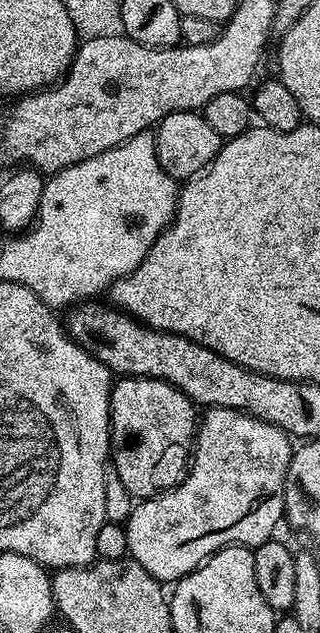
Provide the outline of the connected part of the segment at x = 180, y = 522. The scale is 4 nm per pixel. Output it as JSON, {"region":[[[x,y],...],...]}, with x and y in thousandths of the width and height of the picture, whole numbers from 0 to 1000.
{"region":[[[647,645],[631,652],[609,679],[609,698],[591,728],[591,738],[581,752],[572,754],[553,769],[528,773],[522,777],[503,777],[491,784],[447,787],[425,795],[422,804],[409,807],[409,817],[397,820],[391,829],[403,863],[397,864],[406,883],[425,885],[478,913],[503,919],[544,919],[584,910],[603,899],[619,897],[647,880],[681,872],[688,866],[709,864],[713,859],[753,859],[763,863],[806,863],[828,855],[850,852],[863,845],[859,833],[869,831],[872,821],[888,820],[884,814],[884,769],[891,768],[891,749],[903,742],[903,730],[916,712],[913,690],[894,682],[878,681],[866,673],[853,673],[825,664],[806,664],[800,657],[784,657],[772,651],[744,651],[725,645]]]}

